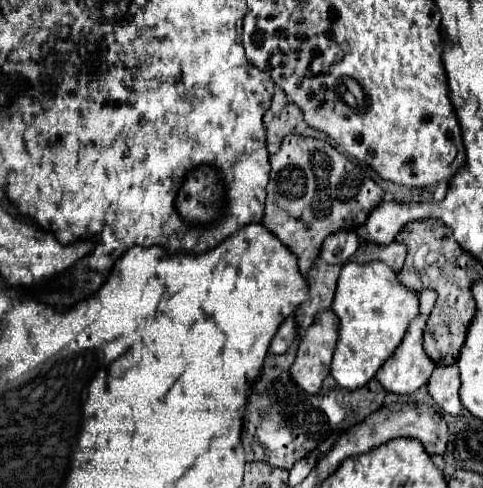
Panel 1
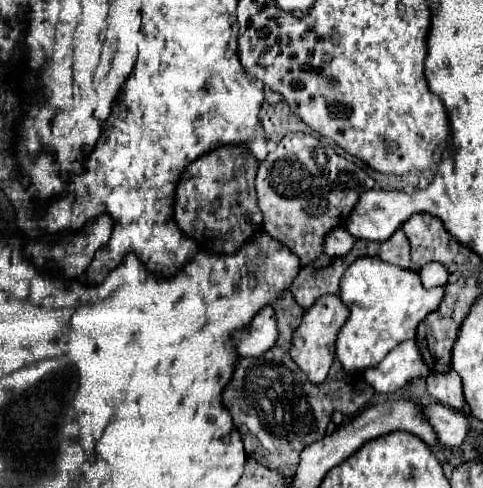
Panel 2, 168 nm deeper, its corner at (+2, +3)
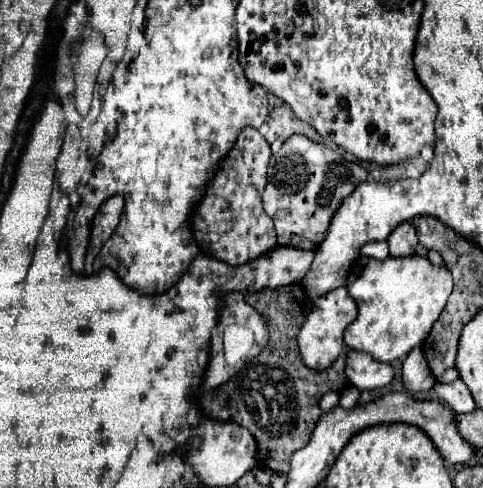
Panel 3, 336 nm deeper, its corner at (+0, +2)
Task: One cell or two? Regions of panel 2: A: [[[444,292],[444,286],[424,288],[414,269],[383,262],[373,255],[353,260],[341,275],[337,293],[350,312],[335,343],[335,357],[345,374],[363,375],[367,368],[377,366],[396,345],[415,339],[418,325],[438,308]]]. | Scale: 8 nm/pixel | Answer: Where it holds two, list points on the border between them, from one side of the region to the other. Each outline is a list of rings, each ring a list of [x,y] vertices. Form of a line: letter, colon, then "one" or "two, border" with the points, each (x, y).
A: one

